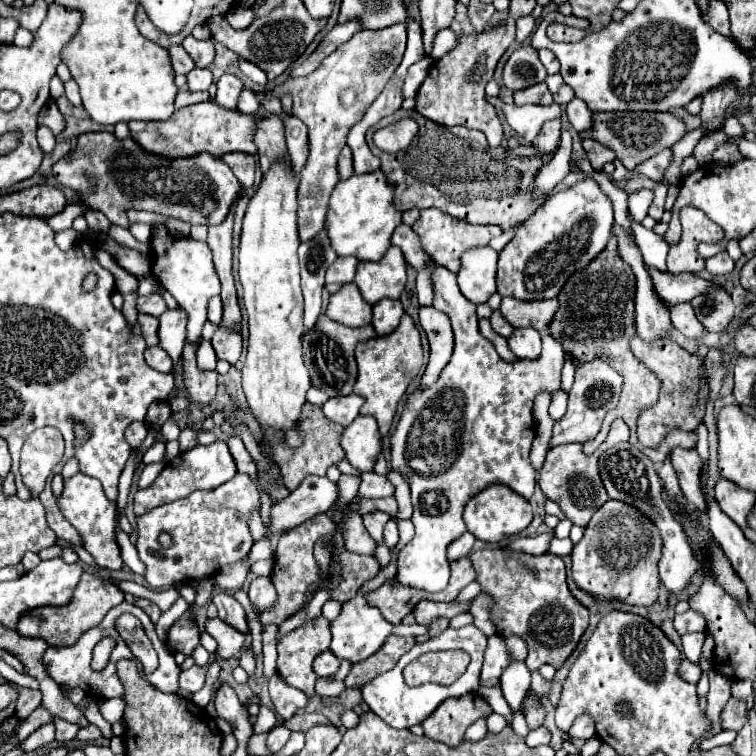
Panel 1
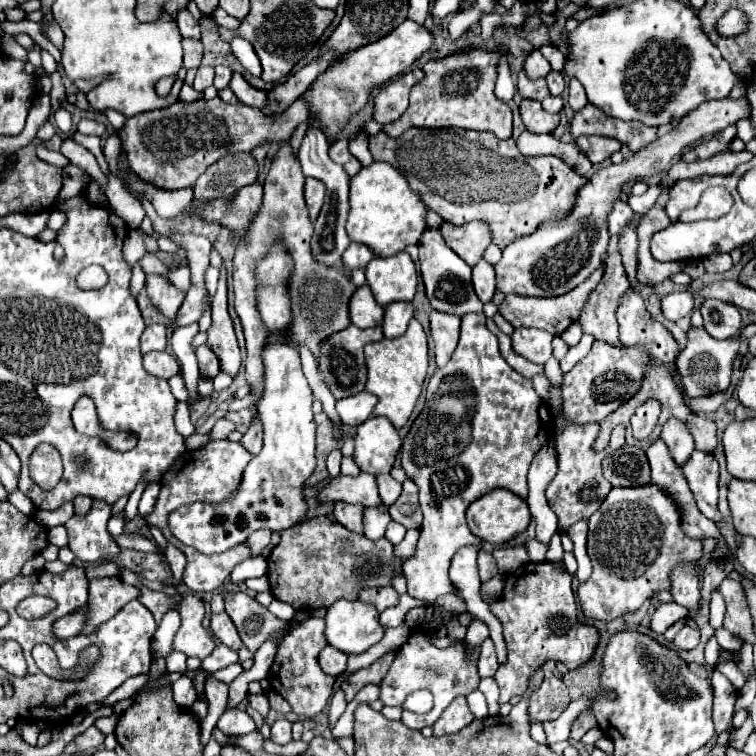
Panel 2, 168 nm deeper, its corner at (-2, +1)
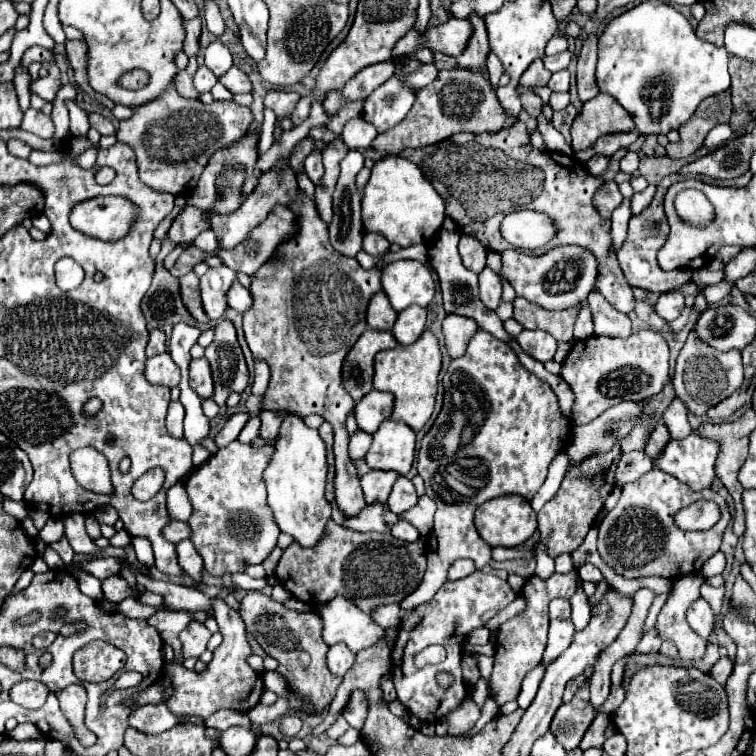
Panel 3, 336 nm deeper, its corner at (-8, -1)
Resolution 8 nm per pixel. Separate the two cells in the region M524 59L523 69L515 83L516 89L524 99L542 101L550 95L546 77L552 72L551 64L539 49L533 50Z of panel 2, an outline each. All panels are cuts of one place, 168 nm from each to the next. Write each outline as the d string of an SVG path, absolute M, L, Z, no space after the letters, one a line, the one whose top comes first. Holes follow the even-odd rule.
M539 49L533 50L524 59L525 62L522 68L527 74L527 77L532 79L546 78L547 74L552 72L551 64L545 59L545 56L541 54Z
M524 69L520 70L518 74L518 81L515 85L519 95L524 99L542 101L550 95L546 78L527 77Z

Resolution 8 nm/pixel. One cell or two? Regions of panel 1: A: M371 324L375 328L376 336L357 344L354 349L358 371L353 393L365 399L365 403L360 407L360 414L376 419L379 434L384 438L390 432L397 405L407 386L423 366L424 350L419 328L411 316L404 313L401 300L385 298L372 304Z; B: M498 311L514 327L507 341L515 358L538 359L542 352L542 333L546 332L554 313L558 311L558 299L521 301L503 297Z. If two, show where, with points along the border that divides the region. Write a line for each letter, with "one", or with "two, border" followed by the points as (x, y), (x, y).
A: two, border (404, 313), (395, 328), (387, 334), (376, 336)
B: two, border (514, 328), (531, 327), (536, 328), (541, 333)

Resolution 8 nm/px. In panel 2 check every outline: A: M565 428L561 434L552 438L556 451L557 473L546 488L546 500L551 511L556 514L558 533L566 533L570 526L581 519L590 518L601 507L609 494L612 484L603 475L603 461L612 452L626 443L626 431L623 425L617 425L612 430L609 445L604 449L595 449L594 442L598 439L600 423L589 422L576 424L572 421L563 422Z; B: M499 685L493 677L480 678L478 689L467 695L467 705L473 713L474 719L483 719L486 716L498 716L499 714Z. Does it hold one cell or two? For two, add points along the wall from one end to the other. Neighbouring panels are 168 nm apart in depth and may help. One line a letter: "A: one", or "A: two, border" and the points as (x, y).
A: one
B: two, border (478, 688), (485, 699), (488, 714)

